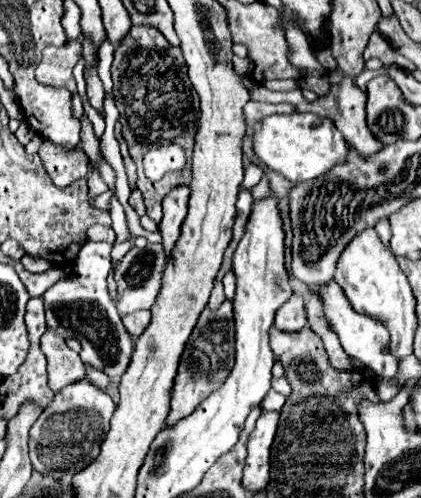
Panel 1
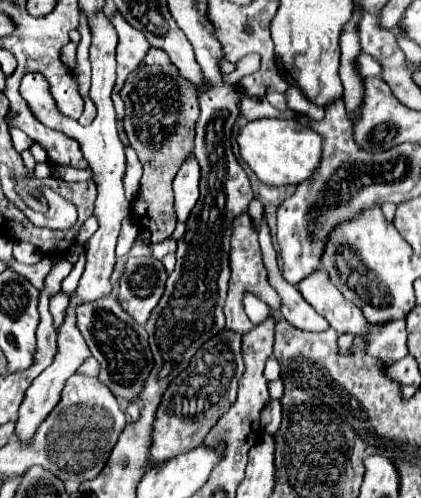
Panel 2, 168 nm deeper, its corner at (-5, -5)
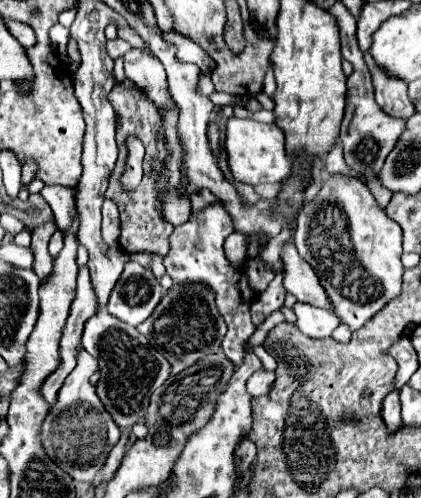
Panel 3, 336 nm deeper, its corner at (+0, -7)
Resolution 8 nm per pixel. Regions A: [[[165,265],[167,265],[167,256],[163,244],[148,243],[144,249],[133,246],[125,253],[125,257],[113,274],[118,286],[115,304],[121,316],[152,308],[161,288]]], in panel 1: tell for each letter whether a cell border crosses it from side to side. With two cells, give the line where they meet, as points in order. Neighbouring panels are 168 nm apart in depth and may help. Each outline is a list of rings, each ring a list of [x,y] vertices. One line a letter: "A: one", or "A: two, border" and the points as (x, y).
A: one

